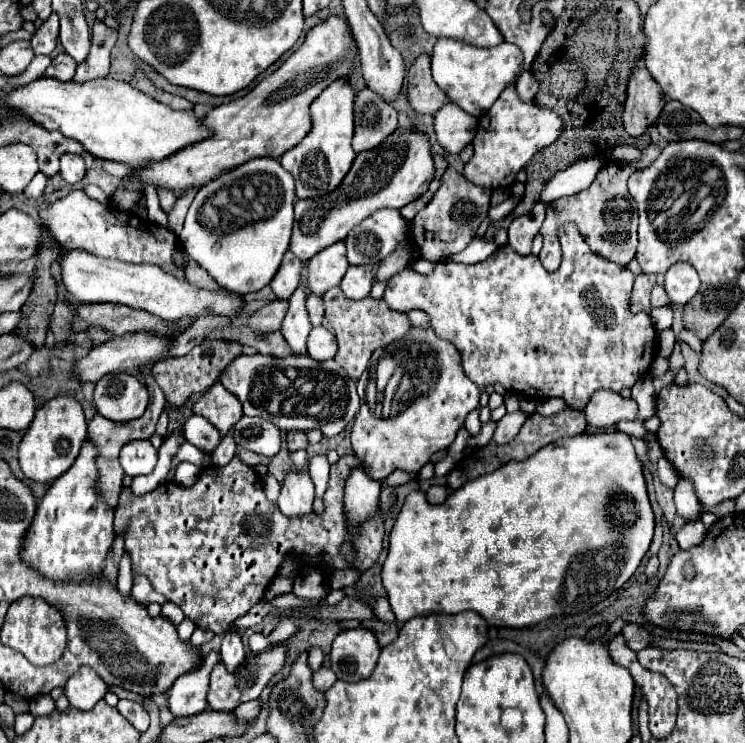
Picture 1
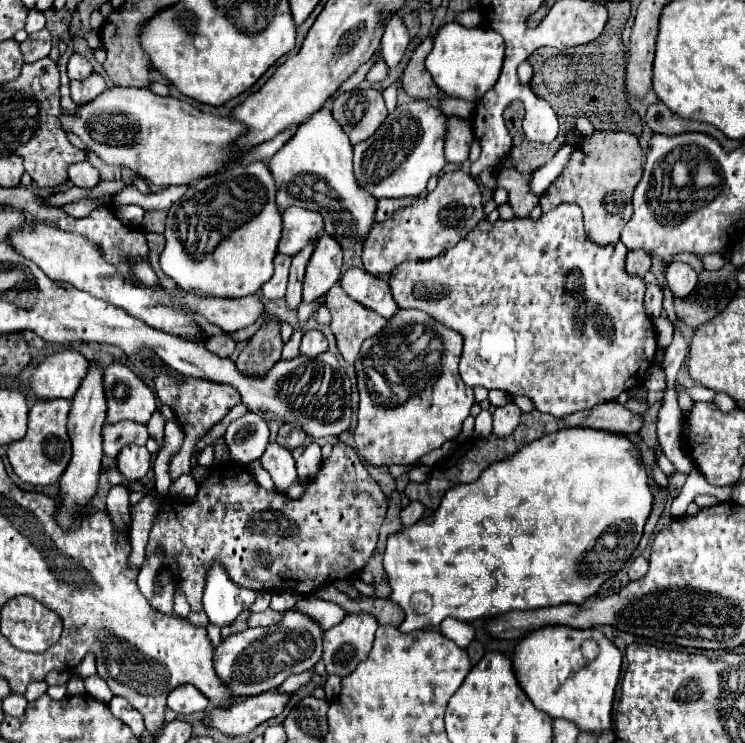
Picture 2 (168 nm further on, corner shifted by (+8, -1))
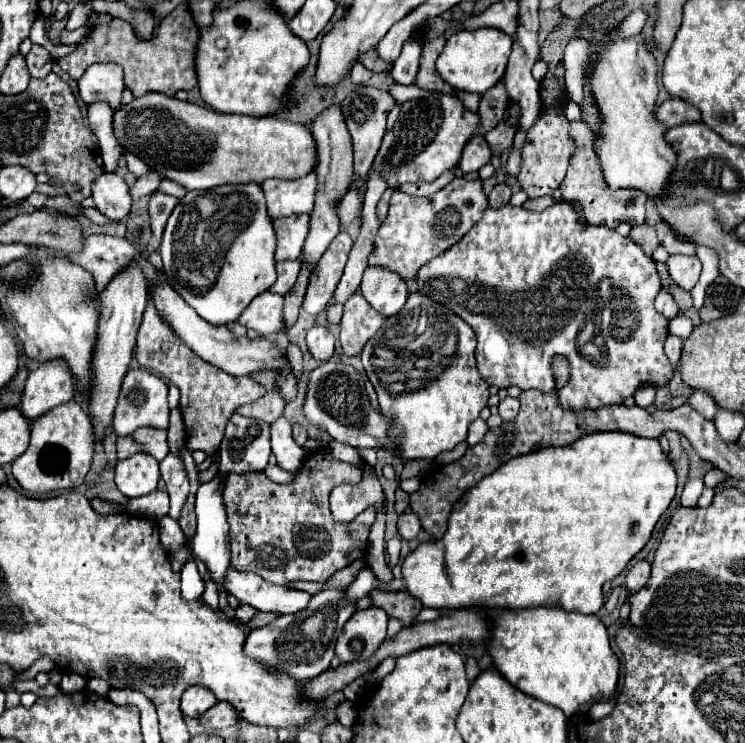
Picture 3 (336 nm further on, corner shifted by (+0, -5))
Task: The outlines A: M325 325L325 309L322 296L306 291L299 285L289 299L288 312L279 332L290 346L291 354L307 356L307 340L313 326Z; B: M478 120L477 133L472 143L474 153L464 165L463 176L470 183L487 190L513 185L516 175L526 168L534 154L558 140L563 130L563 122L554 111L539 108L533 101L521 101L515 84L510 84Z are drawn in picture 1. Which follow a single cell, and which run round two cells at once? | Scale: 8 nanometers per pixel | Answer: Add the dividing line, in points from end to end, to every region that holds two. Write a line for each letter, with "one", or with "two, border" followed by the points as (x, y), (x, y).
A: two, border (308, 293), (304, 305), (307, 317), (313, 325)
B: one

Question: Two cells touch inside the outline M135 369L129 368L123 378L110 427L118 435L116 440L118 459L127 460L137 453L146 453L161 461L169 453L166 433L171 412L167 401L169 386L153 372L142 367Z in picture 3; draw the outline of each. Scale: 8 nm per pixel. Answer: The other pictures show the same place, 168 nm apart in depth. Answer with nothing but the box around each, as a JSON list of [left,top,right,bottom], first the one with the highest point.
[[110,367,171,436],[117,427,169,461]]

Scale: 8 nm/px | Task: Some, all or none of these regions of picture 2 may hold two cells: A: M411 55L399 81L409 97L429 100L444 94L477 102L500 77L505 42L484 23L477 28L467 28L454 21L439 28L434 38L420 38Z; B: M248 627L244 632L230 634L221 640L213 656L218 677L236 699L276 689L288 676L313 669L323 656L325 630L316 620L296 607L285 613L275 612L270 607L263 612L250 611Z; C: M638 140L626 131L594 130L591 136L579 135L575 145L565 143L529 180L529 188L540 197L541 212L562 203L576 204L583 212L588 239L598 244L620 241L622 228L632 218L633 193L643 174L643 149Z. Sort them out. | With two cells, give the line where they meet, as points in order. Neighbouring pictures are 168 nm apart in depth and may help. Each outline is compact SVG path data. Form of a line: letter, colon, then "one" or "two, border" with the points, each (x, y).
A: two, border (433, 38), (433, 44), (425, 57), (424, 65), (441, 93)
B: two, border (284, 613), (274, 623), (265, 626), (249, 627)
C: two, border (576, 144), (560, 175), (540, 197)

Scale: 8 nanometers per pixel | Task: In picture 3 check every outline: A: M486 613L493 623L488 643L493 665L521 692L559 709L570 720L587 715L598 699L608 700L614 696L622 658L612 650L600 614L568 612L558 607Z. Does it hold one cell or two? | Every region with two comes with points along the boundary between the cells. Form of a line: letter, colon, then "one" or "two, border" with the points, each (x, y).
A: one

